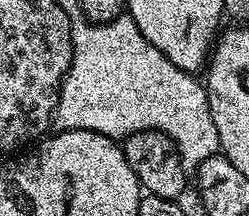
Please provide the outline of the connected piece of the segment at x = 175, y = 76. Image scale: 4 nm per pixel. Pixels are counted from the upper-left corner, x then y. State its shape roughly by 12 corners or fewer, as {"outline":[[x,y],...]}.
{"outline":[[128,16],[73,23],[51,123],[221,149],[209,91]]}

